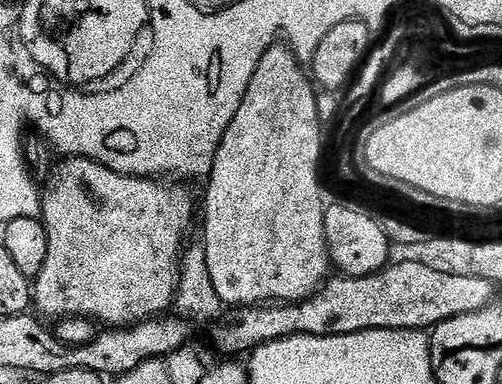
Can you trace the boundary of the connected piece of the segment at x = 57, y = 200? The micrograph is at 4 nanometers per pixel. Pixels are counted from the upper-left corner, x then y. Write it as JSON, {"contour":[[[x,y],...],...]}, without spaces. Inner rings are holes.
{"contour":[[[68,157],[60,166],[53,168],[47,174],[48,182],[42,185],[44,198],[39,198],[38,209],[42,214],[44,230],[48,236],[48,250],[46,263],[42,263],[42,271],[34,279],[34,305],[45,313],[43,316],[56,317],[87,317],[104,327],[131,327],[142,321],[150,321],[161,315],[167,314],[173,308],[176,299],[176,289],[180,286],[180,258],[186,252],[184,240],[192,229],[192,220],[198,217],[198,201],[192,198],[192,193],[187,189],[187,184],[167,185],[167,180],[153,179],[151,177],[131,177],[128,173],[116,173],[113,169],[106,168],[93,161],[90,157]]]}

